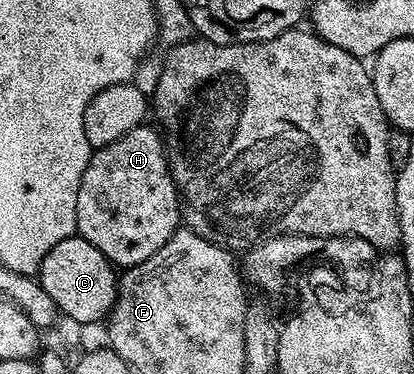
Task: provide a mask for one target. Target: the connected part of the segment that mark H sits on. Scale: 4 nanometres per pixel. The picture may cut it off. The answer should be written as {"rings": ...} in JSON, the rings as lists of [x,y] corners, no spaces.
{"rings":[[[138,125],[114,144],[99,147],[78,184],[76,234],[94,244],[116,268],[150,260],[182,226],[180,192],[168,170],[165,139],[155,125],[148,125]]]}

